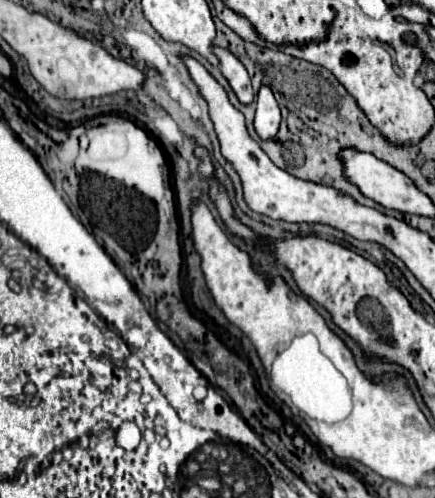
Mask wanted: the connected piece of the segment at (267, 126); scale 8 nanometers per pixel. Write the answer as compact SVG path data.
M261 86L257 94L257 112L255 112L255 132L261 140L275 138L281 122L281 112L277 106L277 100L273 98L273 92L269 86Z

